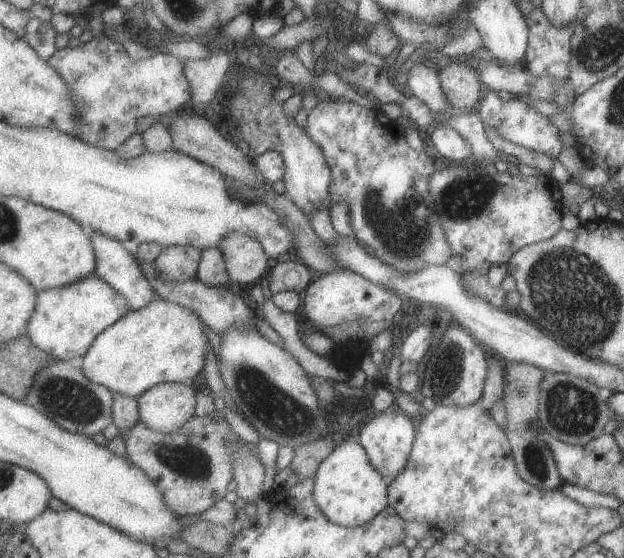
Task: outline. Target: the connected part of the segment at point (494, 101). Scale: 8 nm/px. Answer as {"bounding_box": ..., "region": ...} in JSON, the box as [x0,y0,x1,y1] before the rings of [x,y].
{"bounding_box":[474,89,563,158],"region":[[[487,89],[482,99],[478,101],[474,112],[478,113],[484,126],[496,129],[500,137],[508,142],[529,148],[534,152],[541,152],[550,158],[557,158],[563,147],[558,137],[558,129],[548,121],[547,117],[538,113],[536,109],[532,109],[528,103],[519,101],[517,97],[509,101],[502,101],[495,90]]]}

